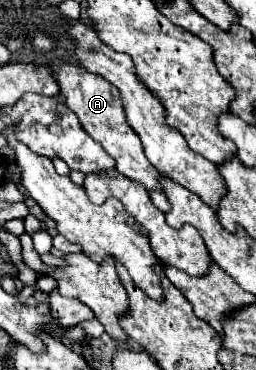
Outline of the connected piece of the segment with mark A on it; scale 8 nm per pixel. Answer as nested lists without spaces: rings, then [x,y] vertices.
[[[56,59],[50,67],[54,69],[54,75],[60,83],[60,93],[66,97],[66,105],[78,115],[86,133],[94,141],[98,141],[110,157],[116,159],[116,171],[128,179],[144,183],[154,205],[164,213],[170,211],[170,203],[168,203],[168,199],[158,183],[158,171],[148,163],[146,155],[142,155],[142,143],[140,143],[138,135],[134,135],[132,127],[126,123],[126,115],[124,115],[124,107],[122,107],[122,99],[118,95],[118,89],[114,89],[106,79],[102,79],[94,73],[88,75],[82,67],[68,65],[62,59]]]

